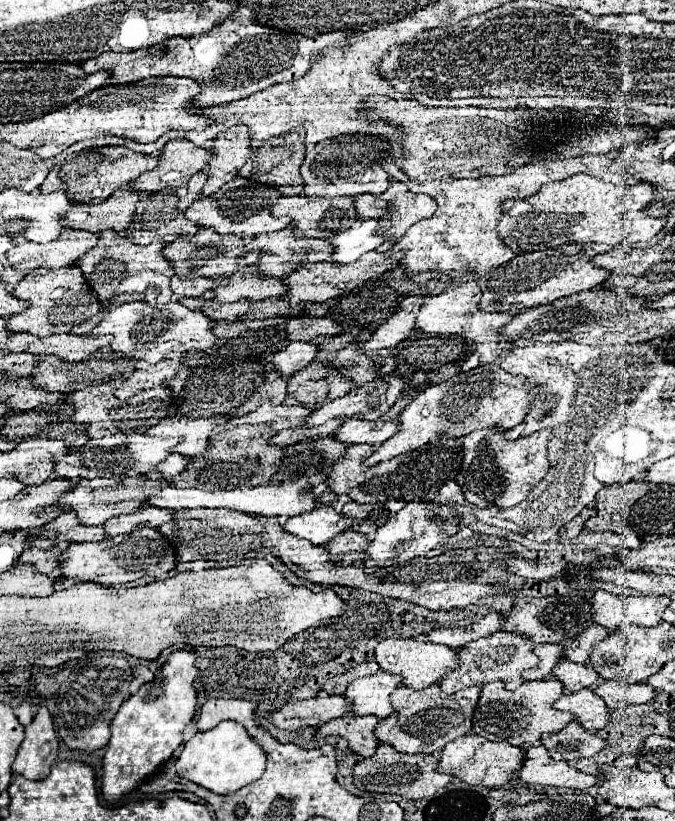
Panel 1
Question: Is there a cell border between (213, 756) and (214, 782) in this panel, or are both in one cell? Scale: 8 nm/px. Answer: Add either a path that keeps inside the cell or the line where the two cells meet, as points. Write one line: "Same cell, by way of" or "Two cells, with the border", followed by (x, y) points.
Same cell, by way of (222, 767)

